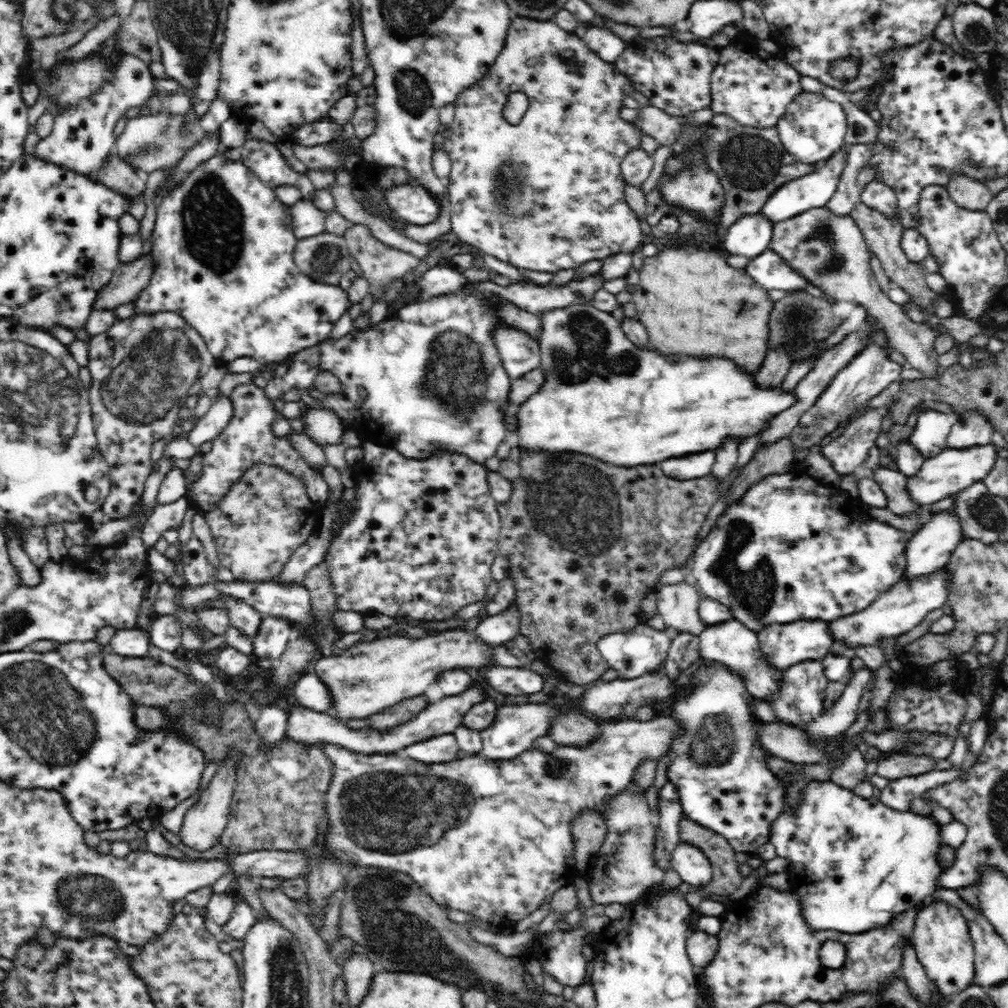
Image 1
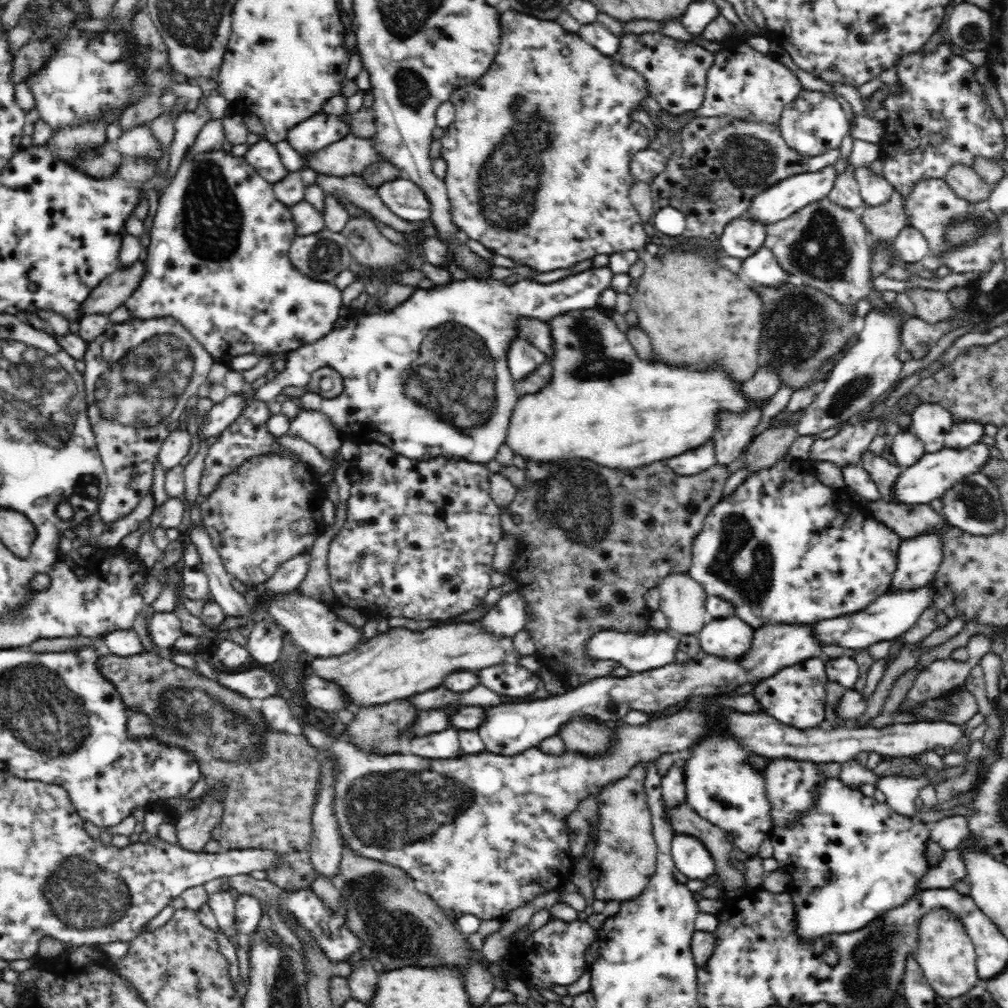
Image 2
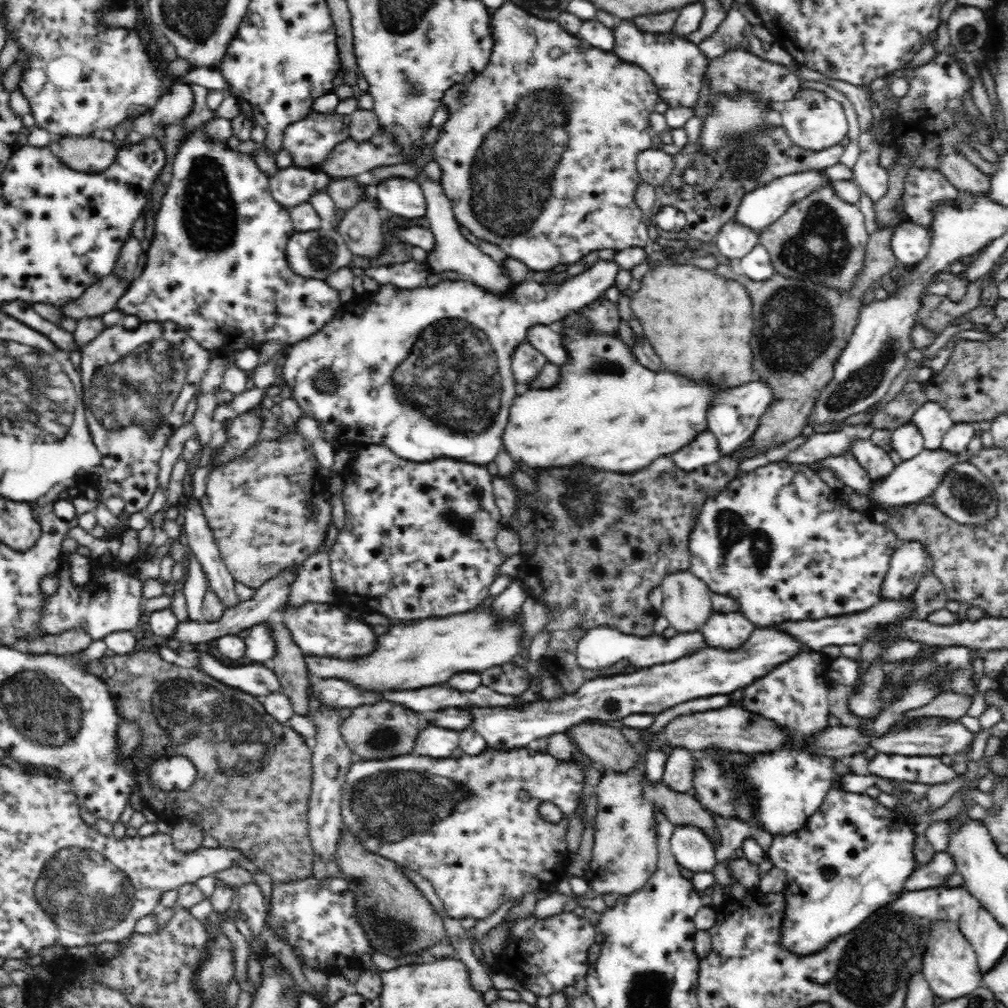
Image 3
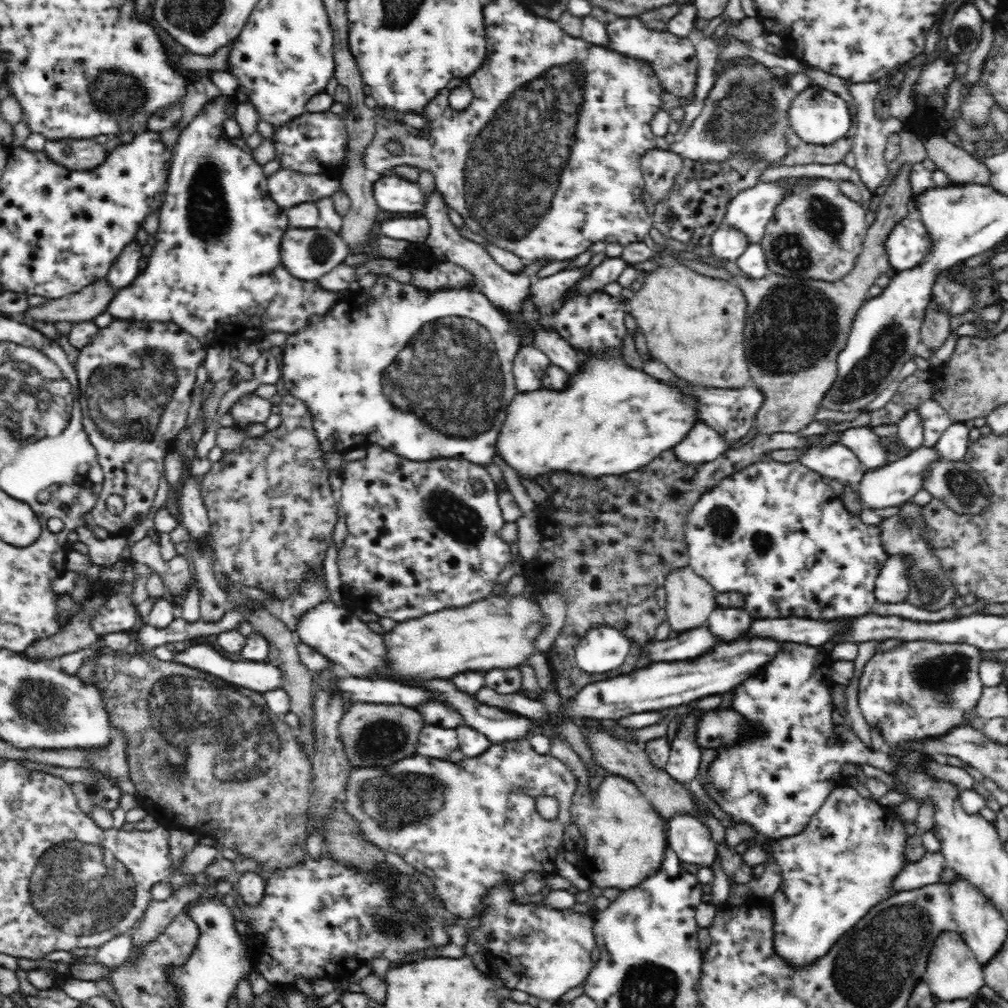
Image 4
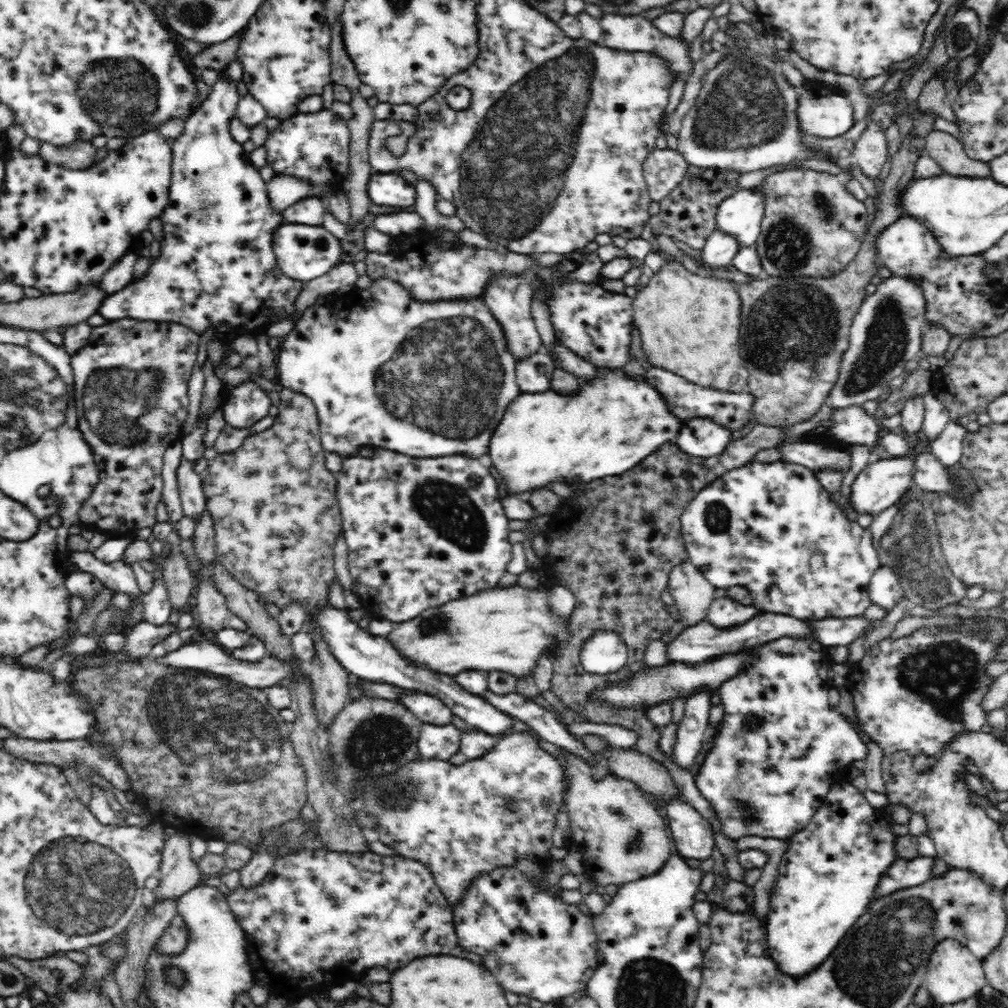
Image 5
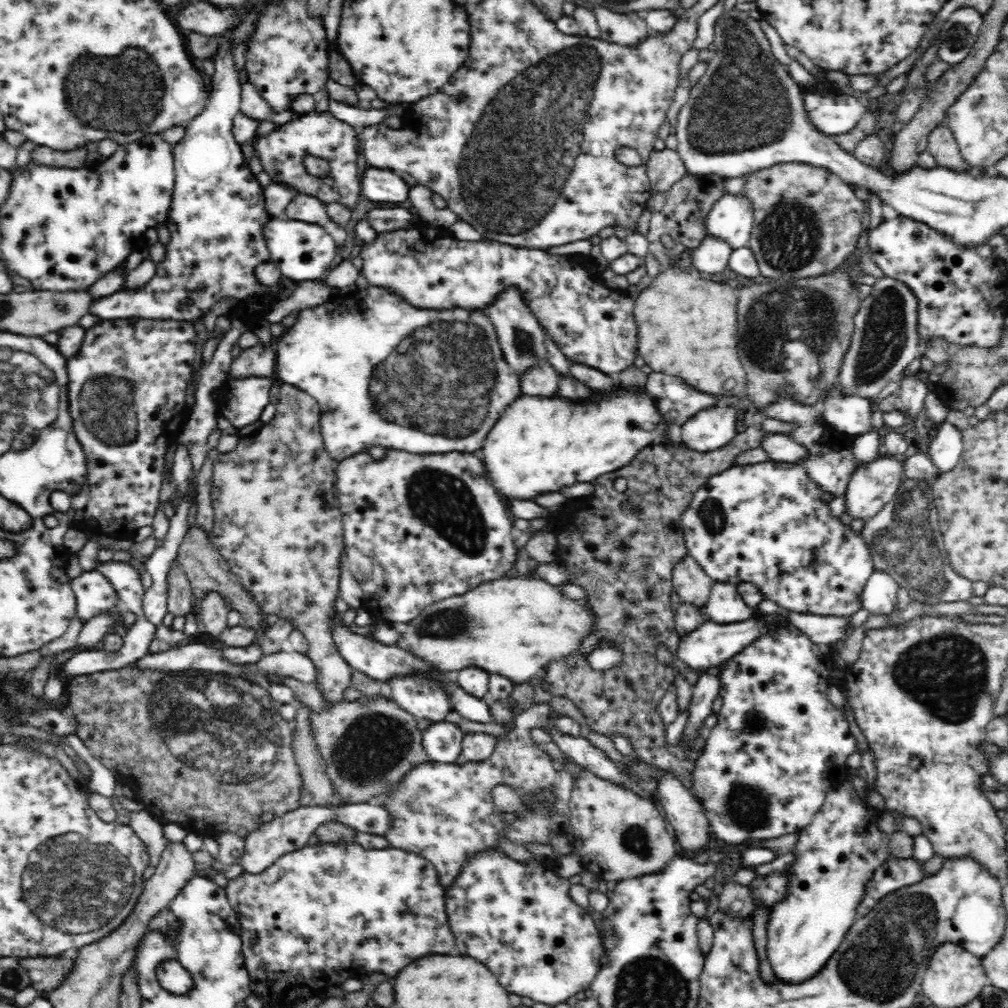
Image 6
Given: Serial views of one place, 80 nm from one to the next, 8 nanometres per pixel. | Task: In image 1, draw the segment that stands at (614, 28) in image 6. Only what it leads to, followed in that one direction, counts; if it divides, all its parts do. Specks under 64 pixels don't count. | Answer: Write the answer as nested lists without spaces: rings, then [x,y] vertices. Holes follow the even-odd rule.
[[[656,37],[652,39],[635,38],[627,42],[626,50],[615,60],[615,65],[621,74],[628,75],[633,80],[633,86],[649,101],[649,104],[664,110],[672,116],[688,116],[691,112],[709,108],[712,102],[710,82],[712,72],[719,61],[719,49],[713,45],[696,41],[687,43],[676,41],[671,37]]]

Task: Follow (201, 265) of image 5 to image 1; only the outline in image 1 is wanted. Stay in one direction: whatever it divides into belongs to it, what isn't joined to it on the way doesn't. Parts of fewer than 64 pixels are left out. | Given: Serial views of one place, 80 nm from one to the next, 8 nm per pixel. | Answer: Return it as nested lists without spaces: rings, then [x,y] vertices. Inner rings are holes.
[[[213,156],[209,158],[206,162],[203,162],[200,166],[197,166],[167,197],[164,197],[161,200],[160,205],[157,206],[157,218],[156,224],[154,226],[153,232],[151,234],[151,241],[153,242],[153,247],[151,249],[150,255],[152,256],[152,260],[155,261],[155,270],[152,272],[150,279],[150,286],[148,288],[144,288],[142,290],[142,294],[139,294],[134,300],[136,302],[136,312],[138,314],[154,314],[158,312],[175,312],[178,313],[180,317],[182,317],[188,325],[192,328],[196,329],[199,332],[199,336],[203,338],[205,341],[206,347],[208,348],[208,352],[214,355],[214,358],[221,361],[222,364],[226,364],[231,360],[240,358],[242,356],[248,356],[257,360],[262,365],[270,364],[270,362],[274,362],[280,364],[289,360],[291,356],[295,355],[297,352],[300,352],[304,349],[309,349],[314,345],[320,344],[323,340],[328,339],[328,334],[334,328],[337,320],[340,320],[340,317],[348,314],[348,310],[352,308],[353,302],[348,298],[348,293],[344,289],[341,289],[339,286],[329,285],[329,284],[318,284],[315,283],[312,279],[309,279],[297,266],[293,257],[293,252],[297,243],[296,235],[293,233],[292,226],[292,216],[291,216],[291,207],[290,205],[284,204],[278,200],[276,196],[275,189],[273,187],[266,186],[265,182],[262,182],[262,179],[259,179],[257,175],[253,173],[245,165],[242,161],[230,161],[224,160],[224,157],[220,158],[220,156]]]

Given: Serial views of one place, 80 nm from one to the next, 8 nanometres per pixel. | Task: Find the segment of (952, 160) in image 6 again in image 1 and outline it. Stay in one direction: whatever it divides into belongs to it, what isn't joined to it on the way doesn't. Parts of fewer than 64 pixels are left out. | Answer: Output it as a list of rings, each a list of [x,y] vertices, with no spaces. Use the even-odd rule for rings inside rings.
[[[952,176],[945,187],[958,207],[972,212],[984,212],[993,197],[985,183],[968,177]]]

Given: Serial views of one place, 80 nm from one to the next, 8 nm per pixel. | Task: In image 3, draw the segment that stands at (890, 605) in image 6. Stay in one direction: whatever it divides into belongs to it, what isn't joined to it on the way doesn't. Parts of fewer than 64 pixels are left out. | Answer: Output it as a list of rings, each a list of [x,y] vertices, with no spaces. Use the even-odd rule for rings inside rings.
[[[918,540],[904,541],[895,548],[890,570],[881,588],[884,598],[911,596],[918,588],[919,580],[934,570],[934,559],[927,553],[926,545]]]

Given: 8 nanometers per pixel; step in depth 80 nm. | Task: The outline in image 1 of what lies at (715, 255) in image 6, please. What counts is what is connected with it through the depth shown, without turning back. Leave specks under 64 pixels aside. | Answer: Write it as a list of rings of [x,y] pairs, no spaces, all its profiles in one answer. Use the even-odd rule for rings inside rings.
[[[761,212],[745,215],[727,228],[722,240],[723,247],[730,255],[740,254],[753,259],[769,248],[773,225],[774,223]]]

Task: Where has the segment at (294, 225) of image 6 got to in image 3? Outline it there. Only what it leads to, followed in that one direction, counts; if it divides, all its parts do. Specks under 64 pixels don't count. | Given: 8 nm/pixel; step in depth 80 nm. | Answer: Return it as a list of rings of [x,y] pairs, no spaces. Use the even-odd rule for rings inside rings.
[[[324,226],[316,231],[295,232],[290,235],[286,247],[286,260],[300,277],[326,281],[338,269],[348,267],[353,254],[344,237],[336,228]]]

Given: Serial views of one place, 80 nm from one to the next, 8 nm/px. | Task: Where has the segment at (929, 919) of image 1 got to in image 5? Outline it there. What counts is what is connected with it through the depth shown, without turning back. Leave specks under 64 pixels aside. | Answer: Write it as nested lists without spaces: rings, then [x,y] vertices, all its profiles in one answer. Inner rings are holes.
[[[945,939],[932,951],[923,986],[932,994],[932,1000],[938,1002],[936,1005],[954,1005],[965,1001],[986,985],[982,960],[977,959],[966,946],[958,943],[958,940]]]

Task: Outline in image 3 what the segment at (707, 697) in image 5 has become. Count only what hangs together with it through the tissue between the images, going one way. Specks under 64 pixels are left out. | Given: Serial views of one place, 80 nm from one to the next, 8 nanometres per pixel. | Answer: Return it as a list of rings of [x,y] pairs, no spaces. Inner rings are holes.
[[[672,749],[672,754],[667,758],[663,772],[662,782],[670,790],[690,792],[694,778],[694,758],[686,749]]]

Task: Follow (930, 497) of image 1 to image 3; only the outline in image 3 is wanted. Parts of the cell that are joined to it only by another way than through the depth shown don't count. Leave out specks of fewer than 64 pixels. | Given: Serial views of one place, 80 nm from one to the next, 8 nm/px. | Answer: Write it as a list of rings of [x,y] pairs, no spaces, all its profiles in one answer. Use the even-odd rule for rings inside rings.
[[[979,434],[974,440],[969,442],[965,453],[955,456],[953,453],[947,453],[943,449],[938,450],[922,450],[920,454],[915,455],[906,462],[896,461],[895,470],[886,478],[875,480],[871,484],[870,498],[876,500],[882,506],[906,506],[912,504],[920,504],[923,499],[934,496],[934,492],[938,490],[940,482],[944,480],[948,471],[954,470],[960,464],[972,464],[972,458],[976,458],[980,452],[984,450]]]

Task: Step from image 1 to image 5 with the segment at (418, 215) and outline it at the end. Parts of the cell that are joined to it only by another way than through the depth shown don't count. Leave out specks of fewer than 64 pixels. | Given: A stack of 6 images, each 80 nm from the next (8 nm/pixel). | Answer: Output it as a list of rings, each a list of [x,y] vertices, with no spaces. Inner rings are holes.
[[[373,173],[368,181],[371,202],[385,207],[385,210],[412,210],[417,190],[399,173]]]

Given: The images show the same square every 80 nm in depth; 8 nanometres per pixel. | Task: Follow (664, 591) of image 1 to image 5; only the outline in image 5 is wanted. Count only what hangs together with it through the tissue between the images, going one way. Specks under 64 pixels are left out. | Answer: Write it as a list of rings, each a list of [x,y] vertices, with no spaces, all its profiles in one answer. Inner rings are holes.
[[[689,561],[676,566],[670,572],[668,582],[668,592],[670,592],[673,600],[671,612],[674,613],[674,624],[672,624],[669,632],[670,635],[675,638],[675,636],[679,635],[685,628],[706,620],[711,602],[717,597],[719,590],[710,584],[710,581]]]

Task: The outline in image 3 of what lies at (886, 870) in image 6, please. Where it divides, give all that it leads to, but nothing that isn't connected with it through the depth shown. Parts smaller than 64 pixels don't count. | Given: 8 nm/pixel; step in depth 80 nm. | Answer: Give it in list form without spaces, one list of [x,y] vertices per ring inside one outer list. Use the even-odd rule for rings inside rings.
[[[947,851],[936,852],[929,863],[916,866],[914,872],[905,882],[906,891],[929,889],[930,887],[946,886],[946,881],[958,873],[955,859]]]

